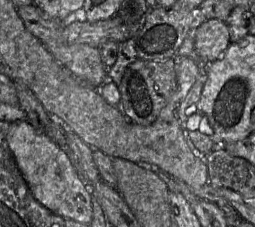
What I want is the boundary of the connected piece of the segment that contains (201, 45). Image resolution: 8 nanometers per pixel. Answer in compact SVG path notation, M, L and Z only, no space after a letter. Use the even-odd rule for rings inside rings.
M206 19L193 31L195 39L194 57L205 63L211 63L220 58L232 43L227 23L223 20Z

